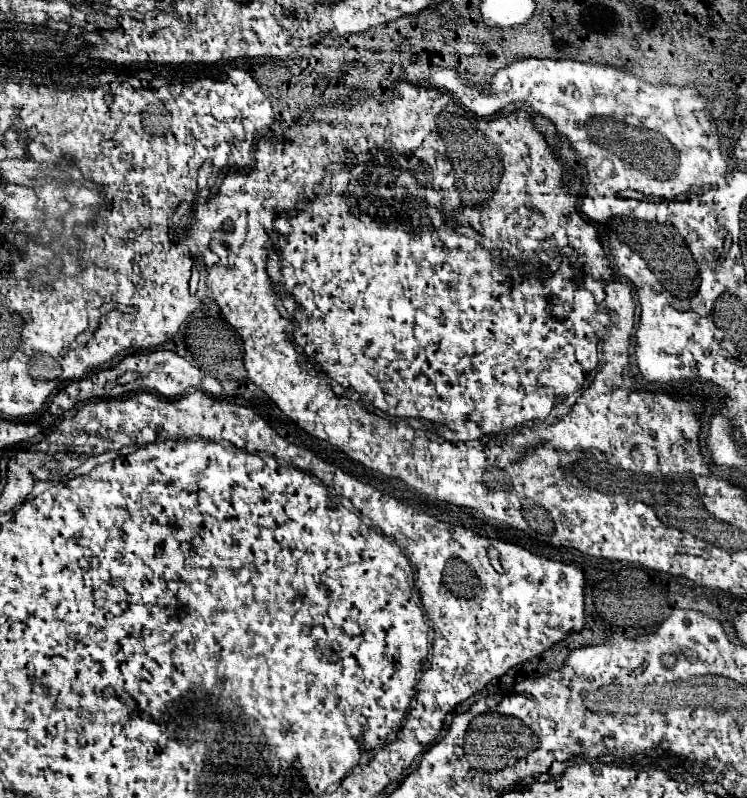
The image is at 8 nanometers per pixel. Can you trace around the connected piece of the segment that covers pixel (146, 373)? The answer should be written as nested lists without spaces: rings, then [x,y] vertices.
[[[164,349],[146,351],[146,353],[140,351],[140,353],[124,357],[118,365],[114,365],[110,369],[96,371],[92,377],[84,377],[84,379],[68,383],[62,391],[58,391],[58,395],[50,403],[48,415],[56,413],[58,409],[68,411],[76,403],[92,399],[92,397],[120,397],[122,393],[128,393],[128,391],[156,391],[162,397],[176,397],[190,387],[202,387],[206,393],[212,393],[212,395],[222,393],[222,385],[216,379],[204,375],[204,371],[192,367],[186,359],[182,359],[174,351],[164,351]]]

